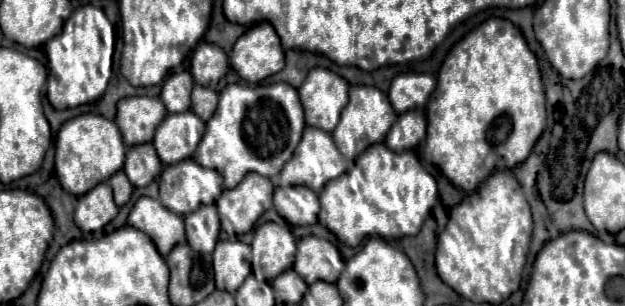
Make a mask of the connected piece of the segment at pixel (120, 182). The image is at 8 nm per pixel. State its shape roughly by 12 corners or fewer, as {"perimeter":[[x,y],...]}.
{"perimeter":[[124,172],[110,176],[114,200],[124,206],[130,200],[132,184]]}

